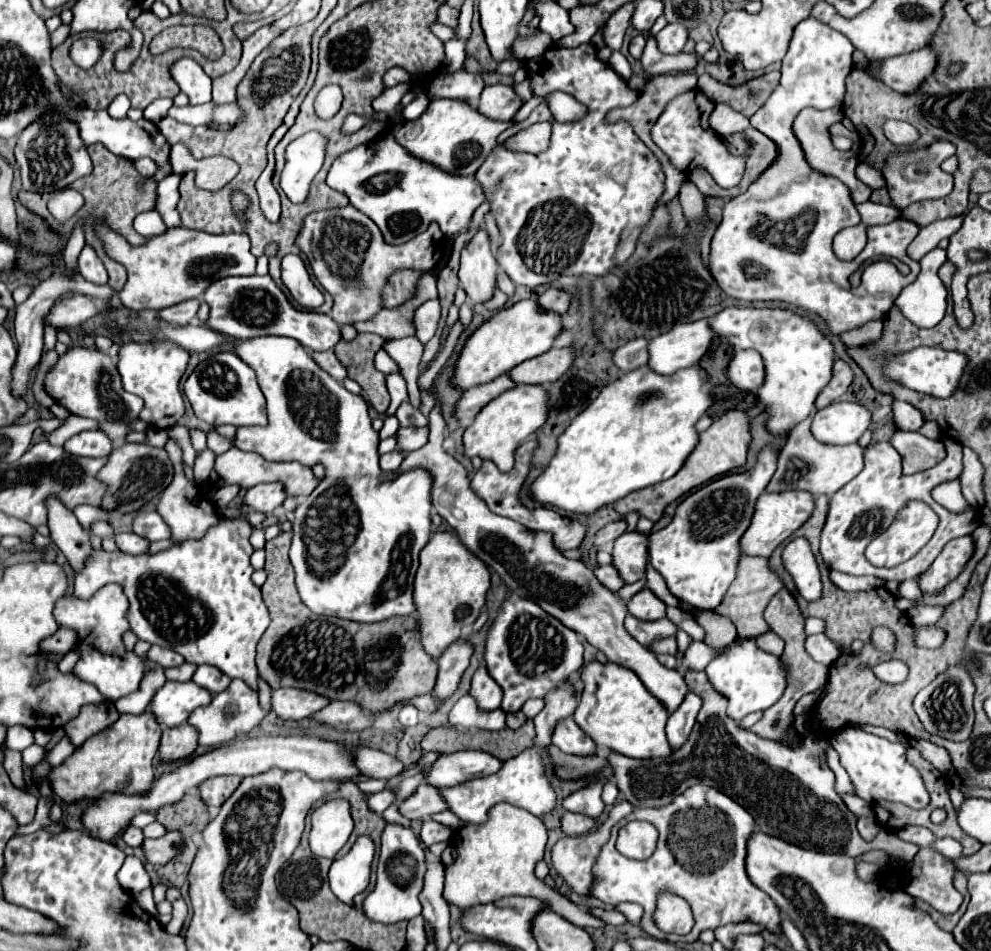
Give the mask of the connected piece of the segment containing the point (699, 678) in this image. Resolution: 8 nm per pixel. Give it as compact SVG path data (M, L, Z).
M688 671L686 683L692 693L700 695L702 709L698 713L696 725L692 729L690 741L676 751L676 755L670 755L666 759L630 759L620 753L610 753L608 761L614 767L616 787L624 795L626 801L630 801L634 807L664 807L668 805L676 795L686 791L692 785L706 783L708 787L714 787L740 803L752 817L756 817L756 829L762 833L768 833L772 837L780 837L784 841L792 841L794 845L820 851L820 853L842 853L848 857L860 857L866 851L886 851L888 857L898 857L910 863L910 859L919 851L919 847L902 841L898 833L880 831L880 835L874 841L864 841L856 829L856 817L848 811L848 807L842 803L842 797L834 789L834 773L826 765L826 747L830 745L826 739L808 735L802 747L786 747L768 739L762 739L750 731L740 729L728 715L726 715L726 699L714 687L710 685L708 677L704 673Z

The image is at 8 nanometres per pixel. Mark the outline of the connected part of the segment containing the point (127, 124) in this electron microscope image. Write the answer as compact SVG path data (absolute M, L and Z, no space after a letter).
M82 109L82 111L70 111L70 115L76 117L78 121L78 127L80 127L80 135L84 139L86 145L92 145L92 143L102 143L108 151L112 151L114 155L118 157L124 157L124 159L130 159L130 161L136 161L140 157L150 157L156 165L158 165L158 171L154 175L156 181L162 181L164 177L168 177L172 173L172 165L168 163L168 151L170 151L170 145L168 141L164 139L164 135L158 131L158 127L152 123L152 121L130 121L130 119L114 119L108 115L108 111L92 111L92 109Z

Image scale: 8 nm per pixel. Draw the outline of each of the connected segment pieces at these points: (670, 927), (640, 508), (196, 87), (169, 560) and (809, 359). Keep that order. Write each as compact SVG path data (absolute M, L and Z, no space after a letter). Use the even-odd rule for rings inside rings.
M662 891L662 899L666 899L668 895L668 905L662 905L662 913L654 913L652 919L656 923L656 927L664 933L676 933L676 935L688 935L688 931L694 925L692 919L692 911L688 907L688 903L676 895L672 895L670 891L664 893Z
M728 411L720 419L716 419L706 431L700 433L700 443L696 445L696 451L688 455L688 463L668 481L656 483L652 487L646 487L642 491L636 491L632 495L626 495L624 499L614 503L614 511L620 515L626 515L630 511L636 511L640 517L646 517L650 521L658 521L664 513L664 509L688 493L694 487L704 485L706 481L728 473L736 467L742 467L746 463L746 453L748 453L748 443L750 443L750 429L748 429L748 415L744 411Z
M190 57L176 59L170 69L180 69L180 85L186 85L186 95L192 105L208 103L210 97L210 83L212 79L204 73L204 69Z
M240 507L242 517L236 519L222 519L214 525L204 539L198 541L184 541L182 545L174 545L160 555L128 555L122 551L108 553L96 551L82 573L74 577L74 595L80 599L90 599L94 593L107 583L118 583L124 587L128 597L128 623L130 629L138 635L138 639L148 641L152 645L168 647L180 653L188 663L194 665L212 665L218 667L230 679L242 679L248 687L258 691L258 671L254 663L256 643L262 637L264 629L270 623L268 609L262 601L260 589L250 581L254 573L250 565L250 555L254 547L250 545L252 523L246 515L252 511L250 507Z
M728 307L708 321L716 337L726 339L732 347L756 349L762 355L766 379L756 391L756 403L762 405L768 415L764 423L766 431L776 437L788 435L794 425L802 423L812 413L818 393L830 381L834 345L816 329L812 321L786 309Z

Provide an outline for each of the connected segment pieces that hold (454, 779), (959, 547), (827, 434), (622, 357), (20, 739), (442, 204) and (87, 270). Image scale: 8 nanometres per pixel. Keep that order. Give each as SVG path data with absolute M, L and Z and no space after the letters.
M458 751L440 755L426 771L424 781L432 787L444 789L454 787L458 783L464 783L474 777L492 775L500 769L500 761L484 751Z
M970 535L948 541L942 553L932 563L932 567L926 571L926 575L920 577L920 589L924 593L940 591L946 583L958 577L958 573L972 557L972 553L974 553L974 543Z
M836 401L816 411L812 419L812 437L828 445L856 443L870 425L870 411L858 403Z
M632 339L614 351L612 361L624 373L630 373L638 367L644 367L648 363L646 345L648 345L648 339Z
M14 725L10 727L8 735L6 735L6 747L8 749L16 749L16 751L24 751L28 745L34 743L34 737L32 737L32 731L28 727L22 727L22 725Z
M392 135L362 143L340 155L328 173L328 185L344 193L350 203L372 217L384 239L392 245L406 243L424 233L430 223L438 223L444 235L458 233L468 227L474 209L486 199L482 185L474 175L458 177L412 157L396 143Z
M84 245L82 253L78 257L78 271L86 281L90 281L94 285L106 285L108 283L106 269L90 245Z

